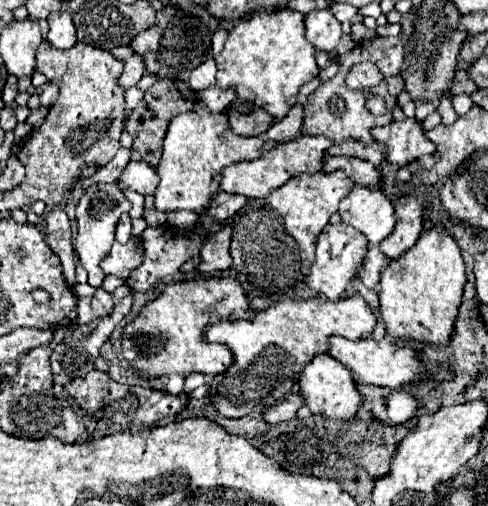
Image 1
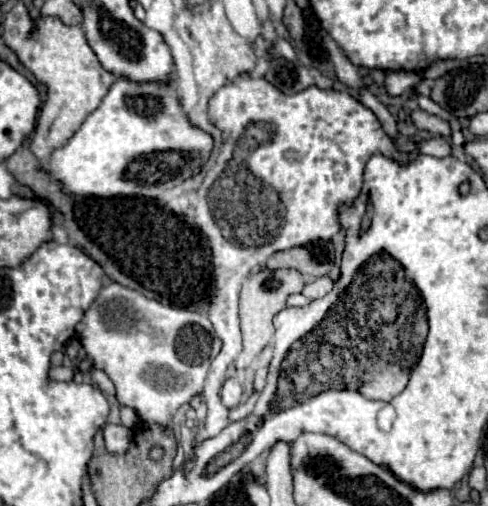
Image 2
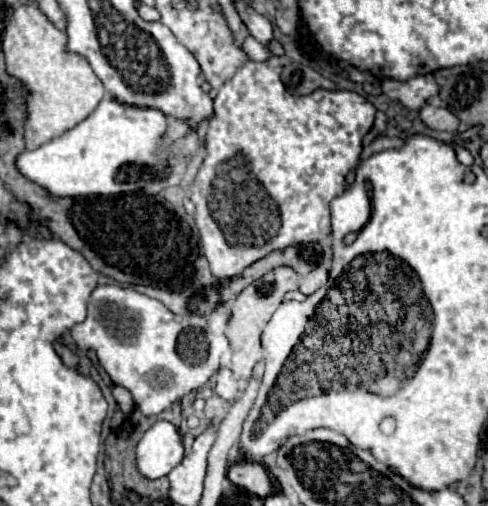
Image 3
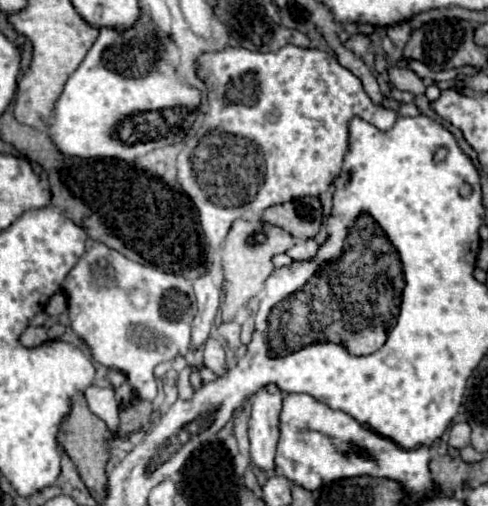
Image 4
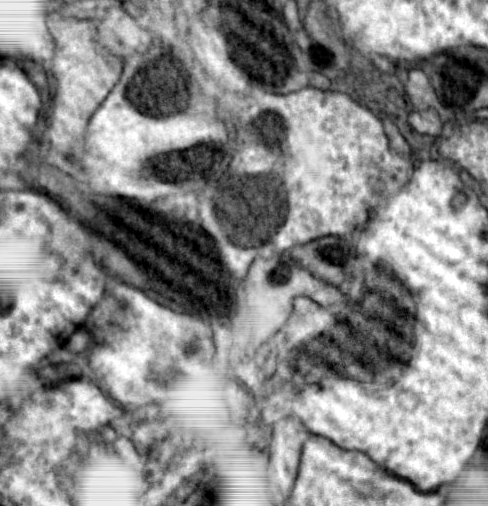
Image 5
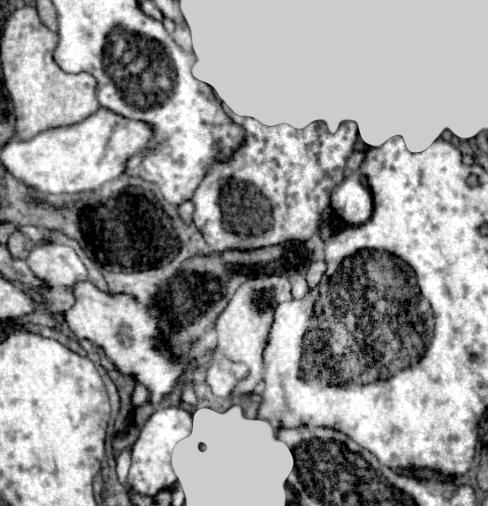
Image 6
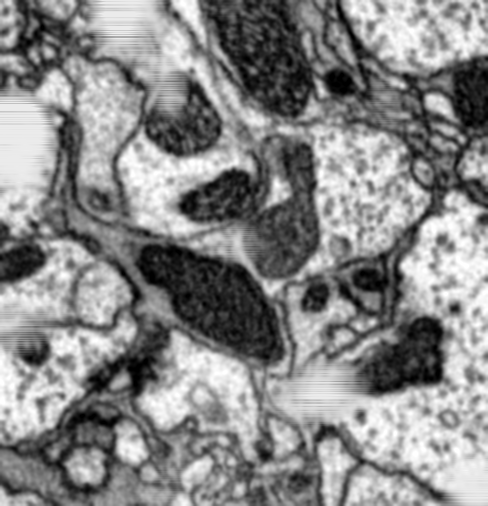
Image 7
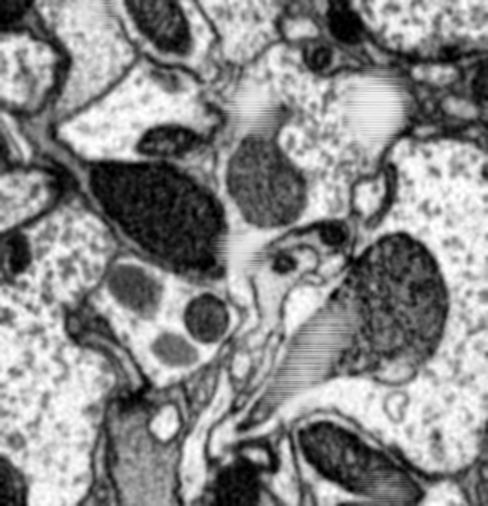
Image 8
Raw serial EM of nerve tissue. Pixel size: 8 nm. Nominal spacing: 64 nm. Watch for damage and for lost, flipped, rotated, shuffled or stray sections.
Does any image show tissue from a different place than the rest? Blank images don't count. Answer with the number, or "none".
1

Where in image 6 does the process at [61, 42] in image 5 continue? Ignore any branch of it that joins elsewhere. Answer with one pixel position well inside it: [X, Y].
[45, 97]

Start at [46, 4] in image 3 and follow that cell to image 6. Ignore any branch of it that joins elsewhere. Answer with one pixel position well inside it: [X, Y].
[44, 5]

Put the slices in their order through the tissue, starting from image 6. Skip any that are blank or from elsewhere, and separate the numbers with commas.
6, 3, 8, 2, 4, 5, 7

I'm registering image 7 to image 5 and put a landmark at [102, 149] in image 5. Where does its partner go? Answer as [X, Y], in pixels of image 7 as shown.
[127, 190]

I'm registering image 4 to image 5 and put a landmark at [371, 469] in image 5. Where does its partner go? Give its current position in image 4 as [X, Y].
[354, 427]

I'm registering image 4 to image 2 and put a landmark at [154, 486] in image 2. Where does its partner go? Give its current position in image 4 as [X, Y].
[137, 446]

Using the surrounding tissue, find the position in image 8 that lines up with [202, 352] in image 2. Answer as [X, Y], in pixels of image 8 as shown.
[215, 326]

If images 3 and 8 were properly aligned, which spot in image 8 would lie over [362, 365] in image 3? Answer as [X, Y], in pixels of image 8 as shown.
[374, 348]

